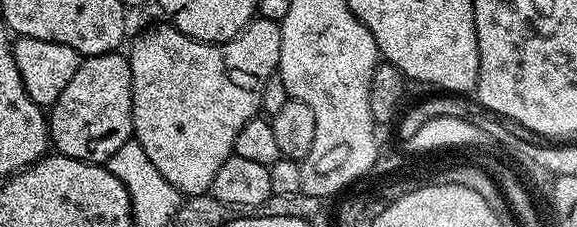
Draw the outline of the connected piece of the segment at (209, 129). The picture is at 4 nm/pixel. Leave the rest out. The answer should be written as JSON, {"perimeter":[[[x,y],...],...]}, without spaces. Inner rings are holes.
{"perimeter":[[[260,16],[254,17],[245,29],[241,30],[229,42],[197,42],[194,38],[188,38],[183,32],[179,32],[171,24],[165,26],[149,26],[133,43],[128,43],[127,57],[131,64],[131,84],[133,85],[133,138],[147,152],[147,158],[159,172],[172,184],[174,188],[180,190],[182,195],[196,196],[212,191],[215,172],[223,168],[223,164],[233,154],[233,146],[237,142],[239,132],[251,119],[258,117],[263,100],[263,88],[269,78],[278,73],[279,64],[279,44],[281,43],[281,28],[278,23],[267,20]]]}

